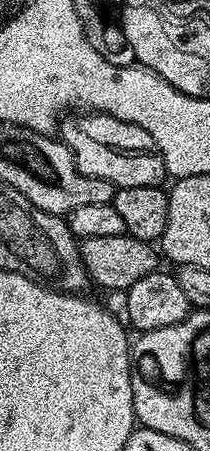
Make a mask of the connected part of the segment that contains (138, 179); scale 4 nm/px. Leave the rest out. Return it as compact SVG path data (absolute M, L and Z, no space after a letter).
M73 112L60 119L59 138L71 152L83 176L102 178L114 188L147 188L161 186L166 181L161 149L148 132L127 120L119 120L110 114Z

